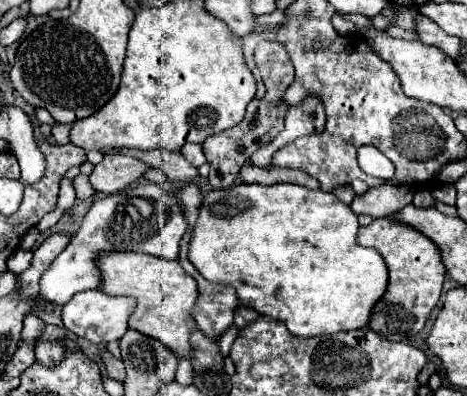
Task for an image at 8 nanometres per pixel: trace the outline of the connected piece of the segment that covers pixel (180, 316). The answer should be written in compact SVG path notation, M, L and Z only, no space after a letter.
M106 253L100 257L102 291L110 295L128 295L138 301L128 320L128 325L168 347L178 359L192 359L190 335L196 331L196 323L190 315L196 299L198 285L178 261L166 261L144 253Z

